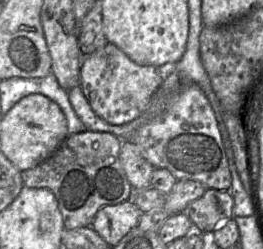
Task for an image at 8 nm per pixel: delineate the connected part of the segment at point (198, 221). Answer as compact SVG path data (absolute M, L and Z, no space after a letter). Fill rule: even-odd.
M207 188L200 198L189 204L185 212L193 222L194 229L214 232L224 221L233 218L233 207L234 199L228 190Z

